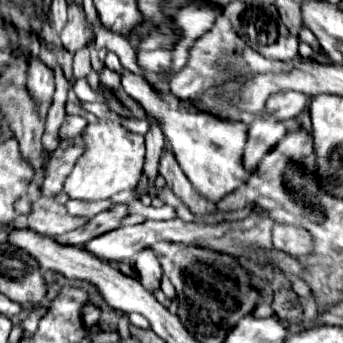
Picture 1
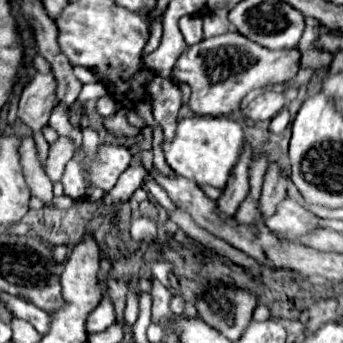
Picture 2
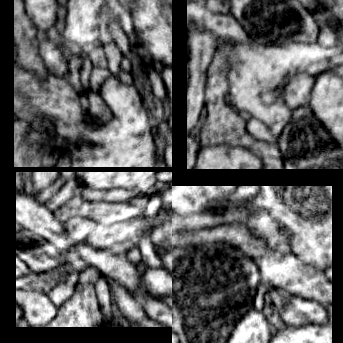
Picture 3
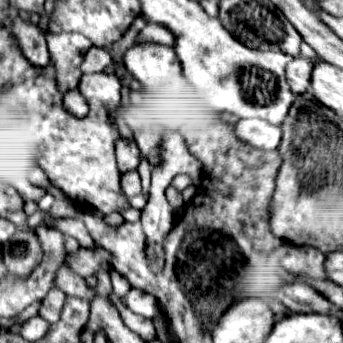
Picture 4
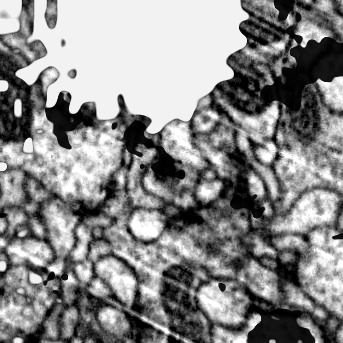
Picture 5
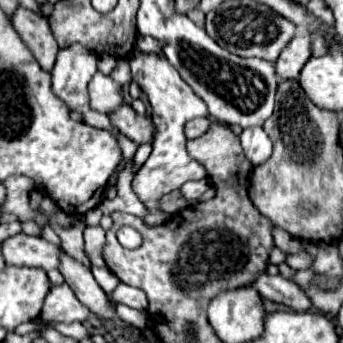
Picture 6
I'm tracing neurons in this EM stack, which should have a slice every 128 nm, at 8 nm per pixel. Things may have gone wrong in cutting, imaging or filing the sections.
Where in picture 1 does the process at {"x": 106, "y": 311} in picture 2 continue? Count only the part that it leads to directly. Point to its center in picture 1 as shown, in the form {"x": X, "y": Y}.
{"x": 91, "y": 315}

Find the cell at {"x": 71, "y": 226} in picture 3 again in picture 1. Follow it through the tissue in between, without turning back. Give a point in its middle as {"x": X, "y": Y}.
{"x": 107, "y": 221}

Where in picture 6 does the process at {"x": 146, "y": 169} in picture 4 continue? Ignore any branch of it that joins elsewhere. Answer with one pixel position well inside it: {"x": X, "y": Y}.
{"x": 143, "y": 153}

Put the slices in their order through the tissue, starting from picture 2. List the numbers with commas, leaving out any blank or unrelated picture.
2, 1, 3, 4, 6, 5

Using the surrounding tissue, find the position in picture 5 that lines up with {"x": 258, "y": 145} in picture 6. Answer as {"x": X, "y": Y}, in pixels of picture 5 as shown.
{"x": 260, "y": 147}

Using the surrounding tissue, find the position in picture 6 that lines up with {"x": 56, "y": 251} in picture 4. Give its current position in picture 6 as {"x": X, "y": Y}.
{"x": 47, "y": 251}

